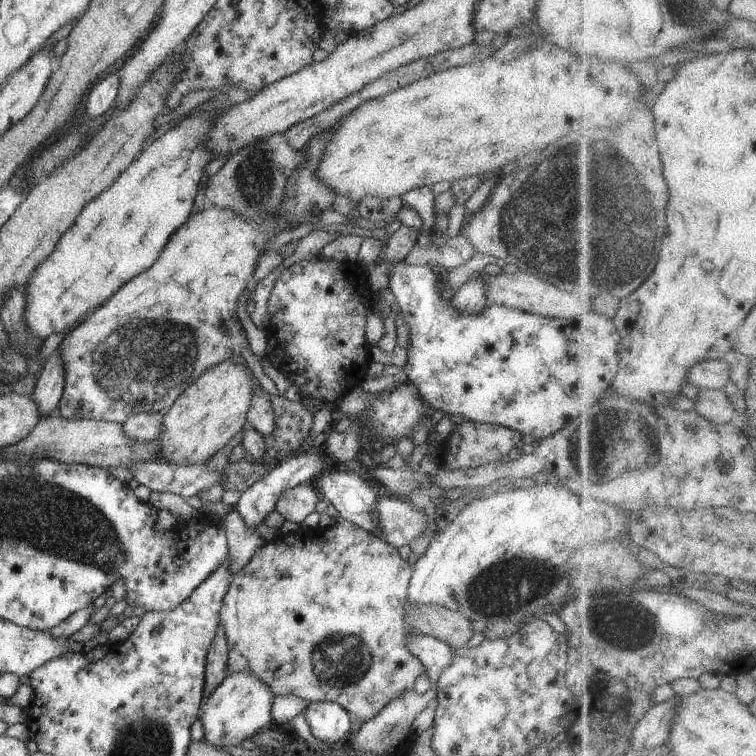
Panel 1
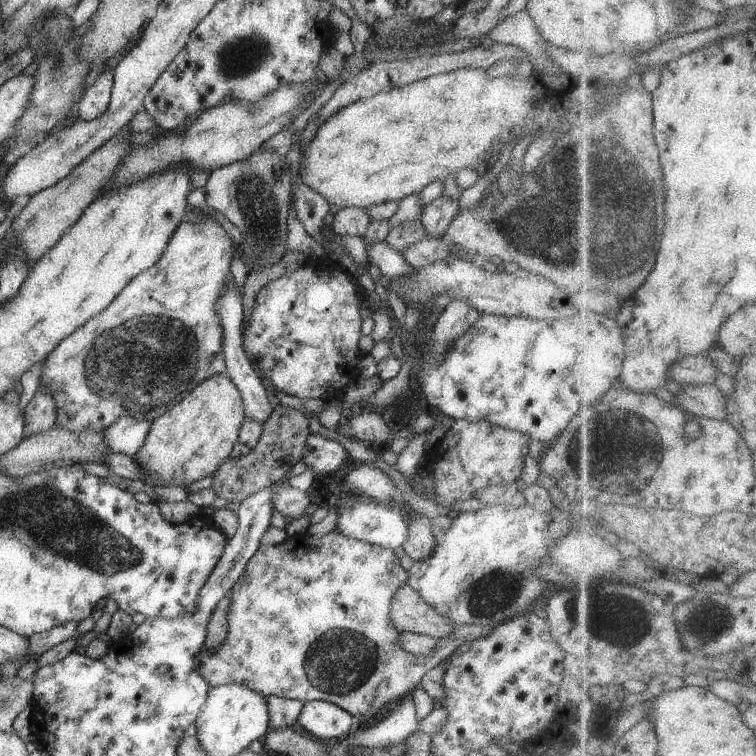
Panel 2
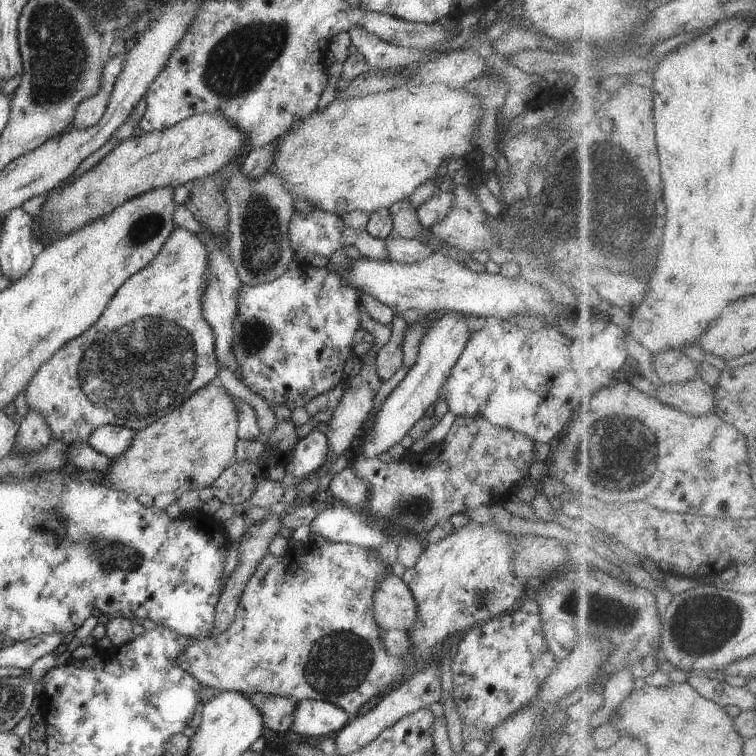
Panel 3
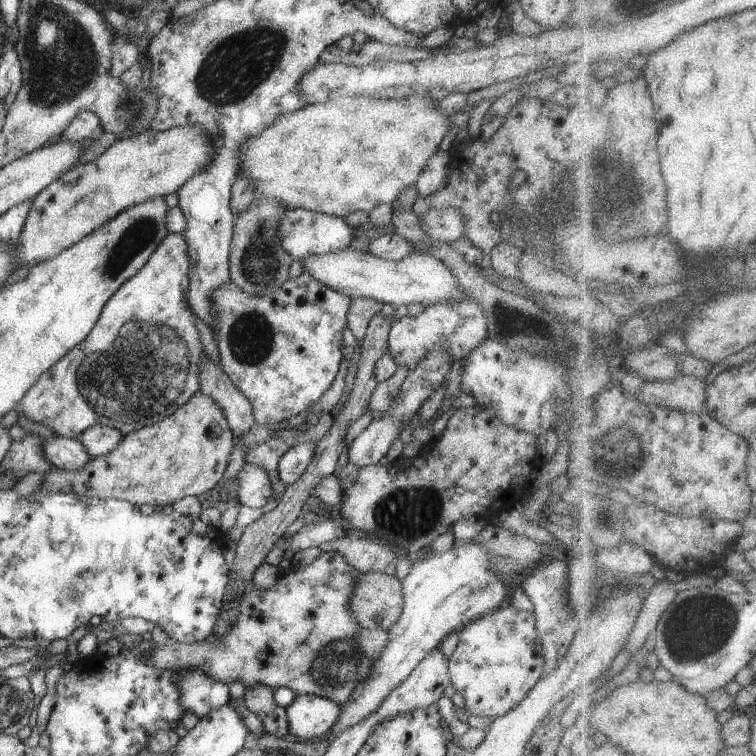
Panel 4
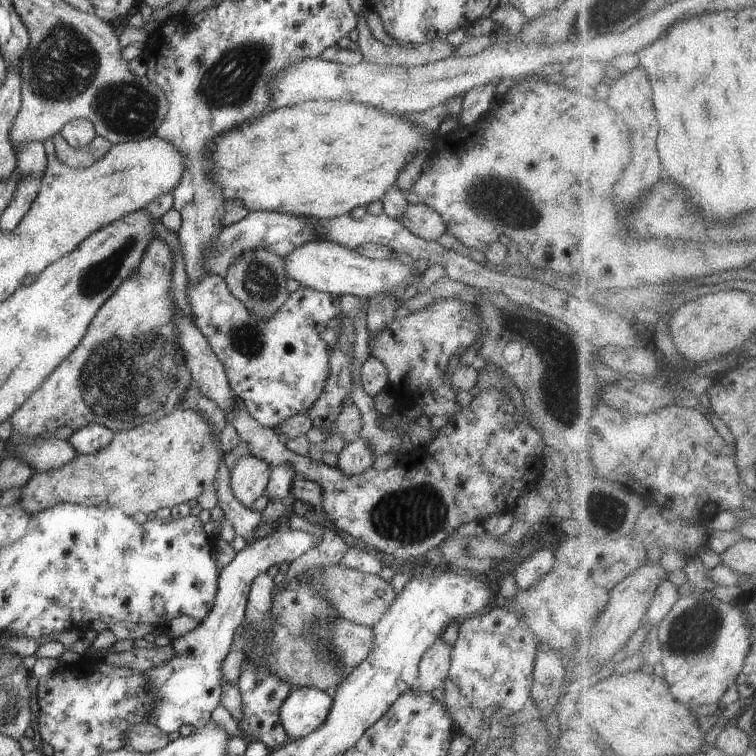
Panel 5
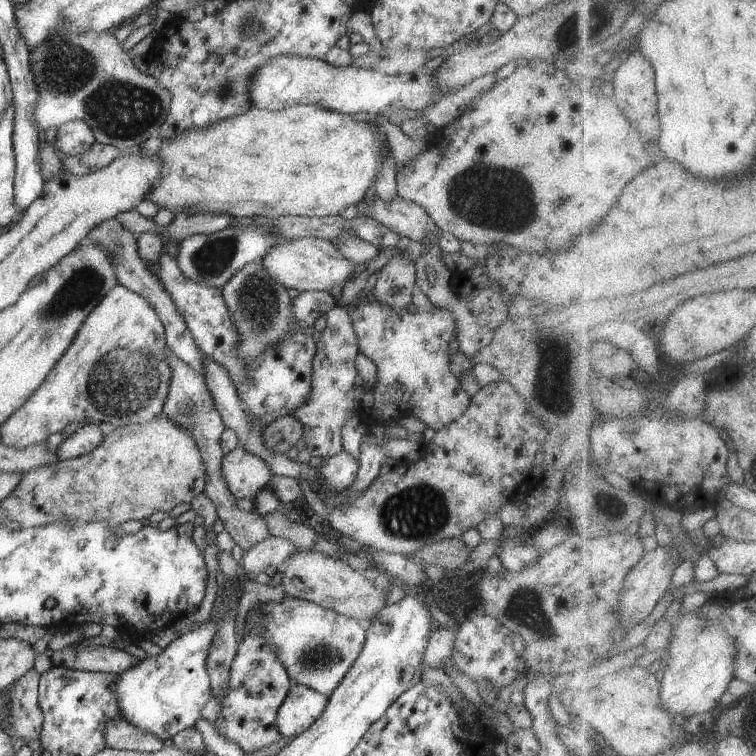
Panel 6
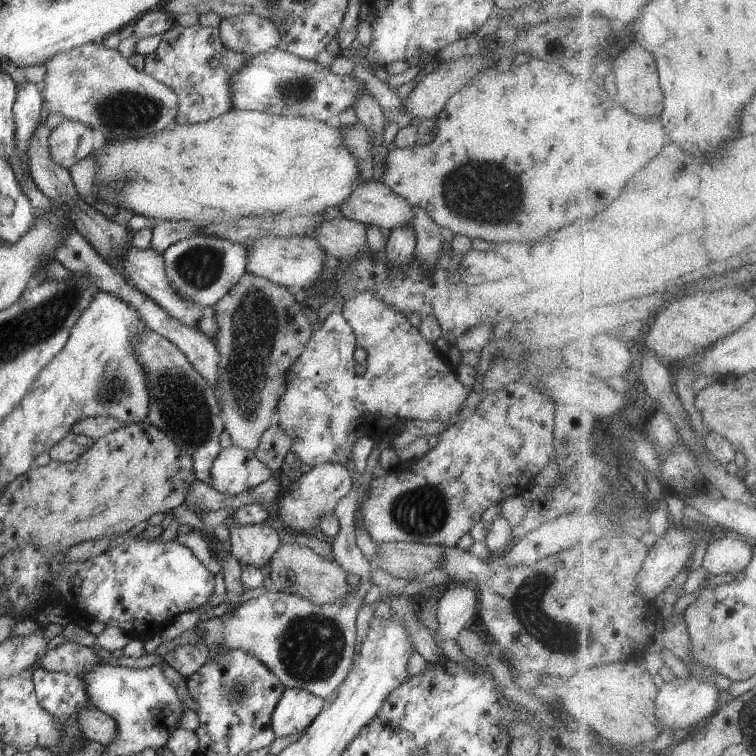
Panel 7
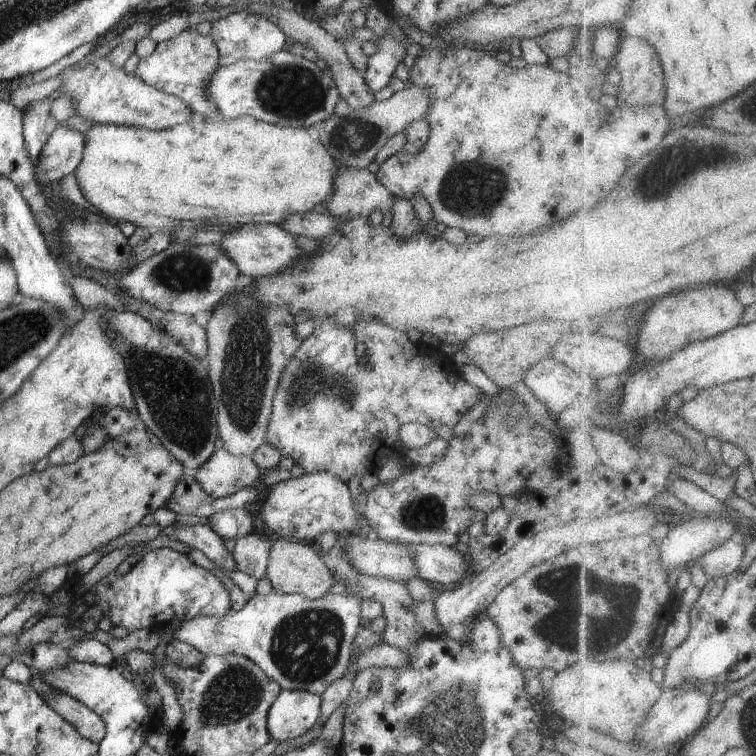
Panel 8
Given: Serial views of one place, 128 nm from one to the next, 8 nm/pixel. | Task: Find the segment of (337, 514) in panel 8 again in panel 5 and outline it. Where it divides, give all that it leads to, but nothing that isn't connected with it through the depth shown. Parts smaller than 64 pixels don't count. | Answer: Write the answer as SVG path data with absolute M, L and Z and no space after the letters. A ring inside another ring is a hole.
M359 437L352 443L346 443L344 449L338 454L338 468L350 476L368 471L376 459L375 451Z

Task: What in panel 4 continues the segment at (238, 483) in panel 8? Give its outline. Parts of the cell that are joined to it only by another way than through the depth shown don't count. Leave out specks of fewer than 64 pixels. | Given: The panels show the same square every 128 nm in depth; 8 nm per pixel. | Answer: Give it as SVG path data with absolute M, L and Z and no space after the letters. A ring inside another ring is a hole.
M247 463L236 476L239 483L238 503L249 507L254 515L269 508L273 498L268 474L259 467Z

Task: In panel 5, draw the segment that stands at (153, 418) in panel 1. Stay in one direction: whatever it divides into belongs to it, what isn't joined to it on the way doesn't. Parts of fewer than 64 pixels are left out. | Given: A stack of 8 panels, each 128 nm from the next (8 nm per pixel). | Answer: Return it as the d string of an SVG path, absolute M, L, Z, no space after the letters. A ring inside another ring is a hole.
M91 423L74 431L68 438L68 442L78 452L78 455L92 455L109 446L114 436L115 433L111 429Z

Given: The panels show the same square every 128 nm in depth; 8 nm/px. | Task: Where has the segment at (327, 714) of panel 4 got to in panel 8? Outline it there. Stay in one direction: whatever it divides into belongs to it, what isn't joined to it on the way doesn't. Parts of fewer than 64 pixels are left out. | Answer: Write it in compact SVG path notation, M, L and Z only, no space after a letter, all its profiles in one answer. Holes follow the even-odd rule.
M283 689L268 712L271 739L281 742L308 732L320 718L321 701L315 693Z

